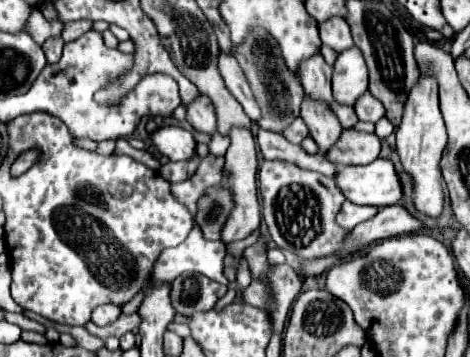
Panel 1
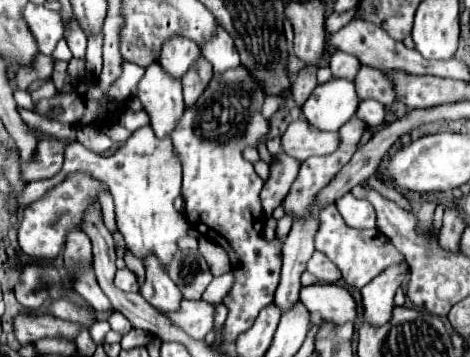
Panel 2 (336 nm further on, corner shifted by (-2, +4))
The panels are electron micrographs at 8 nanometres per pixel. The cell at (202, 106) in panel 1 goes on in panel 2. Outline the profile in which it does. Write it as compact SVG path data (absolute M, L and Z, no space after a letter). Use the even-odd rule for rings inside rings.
M173 35L163 43L159 63L169 75L175 75L177 79L181 79L191 69L191 63L199 57L199 53L201 51L195 45L195 41L181 35Z

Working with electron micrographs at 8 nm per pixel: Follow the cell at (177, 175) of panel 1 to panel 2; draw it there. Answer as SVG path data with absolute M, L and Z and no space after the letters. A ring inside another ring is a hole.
M199 55L199 59L193 63L193 67L183 75L183 97L185 97L185 103L191 105L195 103L195 99L205 91L207 83L211 81L211 75L213 75L213 67L211 63Z

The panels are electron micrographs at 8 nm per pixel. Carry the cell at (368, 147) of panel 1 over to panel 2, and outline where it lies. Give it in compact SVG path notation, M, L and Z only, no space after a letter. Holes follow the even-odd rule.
M305 119L293 121L281 139L281 149L297 161L311 155L329 155L339 145L339 135L329 131L315 131Z

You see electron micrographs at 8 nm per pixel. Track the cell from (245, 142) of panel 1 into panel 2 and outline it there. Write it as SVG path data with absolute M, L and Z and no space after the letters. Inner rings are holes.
M217 25L213 39L209 39L203 45L201 53L211 61L213 73L217 73L217 75L221 75L225 69L239 65L239 55L237 55L235 43L233 43L231 35L227 35L227 31L221 25Z

